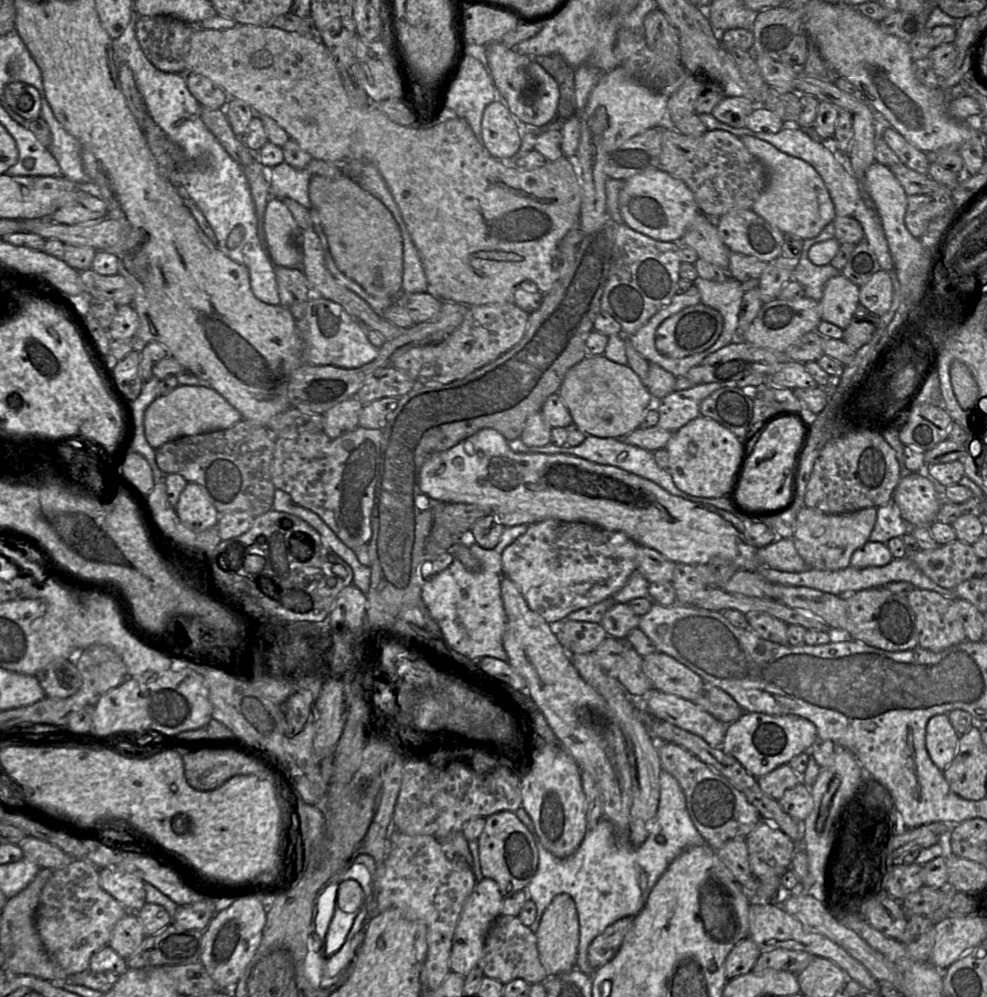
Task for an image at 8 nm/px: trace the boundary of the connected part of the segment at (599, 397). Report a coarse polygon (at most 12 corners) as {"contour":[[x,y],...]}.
{"contour":[[604,355],[571,367],[557,392],[586,435],[621,439],[654,399]]}

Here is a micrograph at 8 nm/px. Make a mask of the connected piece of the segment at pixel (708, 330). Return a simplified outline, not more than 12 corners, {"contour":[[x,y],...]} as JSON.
{"contour":[[703,303],[665,319],[655,333],[670,358],[710,348],[721,313]]}

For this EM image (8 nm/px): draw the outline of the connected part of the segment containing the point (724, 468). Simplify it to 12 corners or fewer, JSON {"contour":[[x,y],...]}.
{"contour":[[700,415],[666,444],[677,488],[724,497],[739,439]]}

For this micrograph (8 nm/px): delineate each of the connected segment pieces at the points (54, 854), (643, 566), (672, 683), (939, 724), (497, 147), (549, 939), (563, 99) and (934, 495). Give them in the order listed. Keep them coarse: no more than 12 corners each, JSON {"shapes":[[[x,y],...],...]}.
{"shapes":[[[32,836],[18,845],[41,869],[69,860],[57,846]],[[639,546],[637,570],[649,582],[672,582],[676,563]],[[673,657],[643,658],[654,689],[695,701],[705,681]],[[947,714],[931,717],[926,749],[945,770],[954,759],[960,735]],[[501,99],[485,108],[481,138],[496,159],[518,152],[522,134]],[[573,898],[545,909],[537,947],[548,977],[576,967],[579,917]],[[559,54],[533,60],[556,80],[558,114],[546,130],[561,129],[576,111],[575,69]],[[924,470],[901,477],[892,503],[912,527],[942,506],[940,484]]]}

